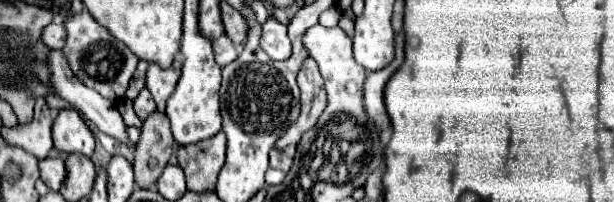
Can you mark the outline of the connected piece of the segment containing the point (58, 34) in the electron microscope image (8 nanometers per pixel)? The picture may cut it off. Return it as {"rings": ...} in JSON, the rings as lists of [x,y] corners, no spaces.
{"rings":[[[51,23],[43,29],[43,41],[49,49],[63,49],[65,45],[65,27],[61,23]]]}

